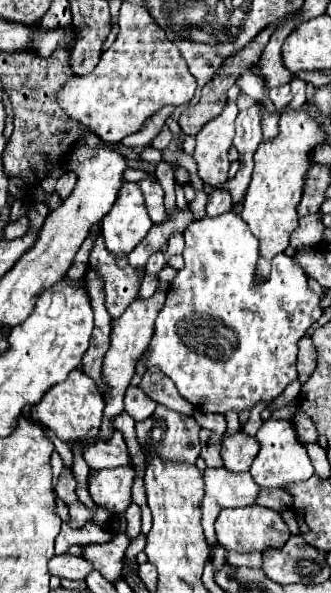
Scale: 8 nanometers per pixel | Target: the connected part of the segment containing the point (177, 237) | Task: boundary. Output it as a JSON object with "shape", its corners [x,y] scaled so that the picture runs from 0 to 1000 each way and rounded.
{"shape":[[[526,393],[523,396],[517,396],[508,406],[508,418],[498,425],[502,447],[511,437],[508,433],[517,433],[517,430],[550,428],[556,418],[559,418],[559,406],[553,395]]]}

